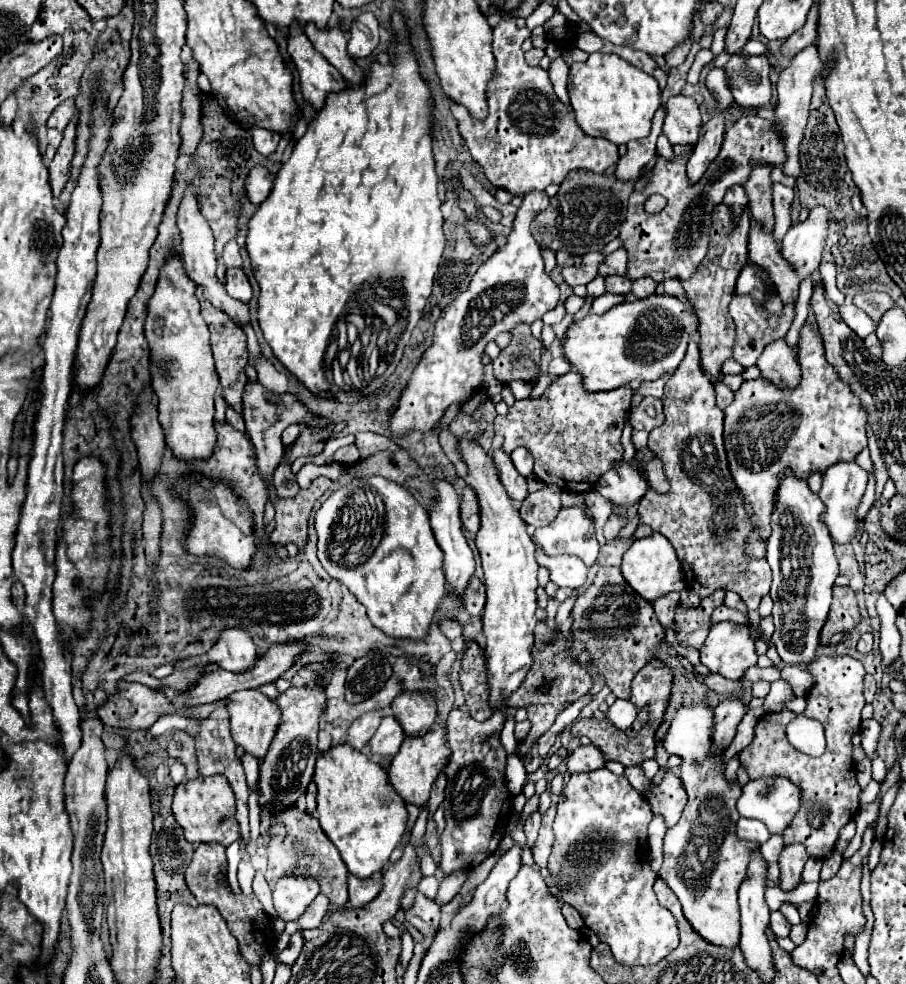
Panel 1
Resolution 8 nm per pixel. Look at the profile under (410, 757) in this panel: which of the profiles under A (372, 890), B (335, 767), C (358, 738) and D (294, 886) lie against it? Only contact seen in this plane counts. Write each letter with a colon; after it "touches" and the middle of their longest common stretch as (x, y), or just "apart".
A: apart
B: touches (393, 787)
C: apart
D: apart

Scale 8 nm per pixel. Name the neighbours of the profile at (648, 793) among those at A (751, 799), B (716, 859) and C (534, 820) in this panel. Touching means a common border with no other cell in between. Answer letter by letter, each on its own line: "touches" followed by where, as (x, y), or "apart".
A: apart
B: touches (686, 802)
C: apart

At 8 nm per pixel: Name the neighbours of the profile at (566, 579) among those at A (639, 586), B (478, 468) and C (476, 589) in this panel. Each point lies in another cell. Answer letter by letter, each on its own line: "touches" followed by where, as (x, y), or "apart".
A: apart
B: touches (535, 558)
C: apart

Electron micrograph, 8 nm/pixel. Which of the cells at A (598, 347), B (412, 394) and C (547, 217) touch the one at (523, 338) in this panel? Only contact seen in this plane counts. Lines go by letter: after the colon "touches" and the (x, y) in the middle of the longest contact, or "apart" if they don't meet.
A: apart
B: touches (518, 324)
C: apart

